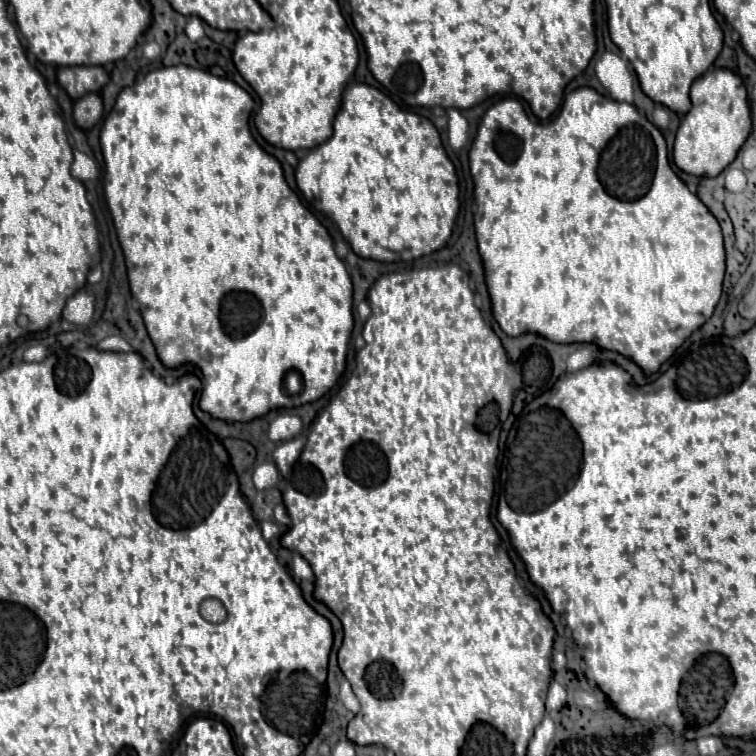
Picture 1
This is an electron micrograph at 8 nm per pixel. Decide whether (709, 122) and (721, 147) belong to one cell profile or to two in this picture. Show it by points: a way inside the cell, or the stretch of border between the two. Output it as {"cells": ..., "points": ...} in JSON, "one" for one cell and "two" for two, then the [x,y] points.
{"cells":"one","points":[[722,128]]}

